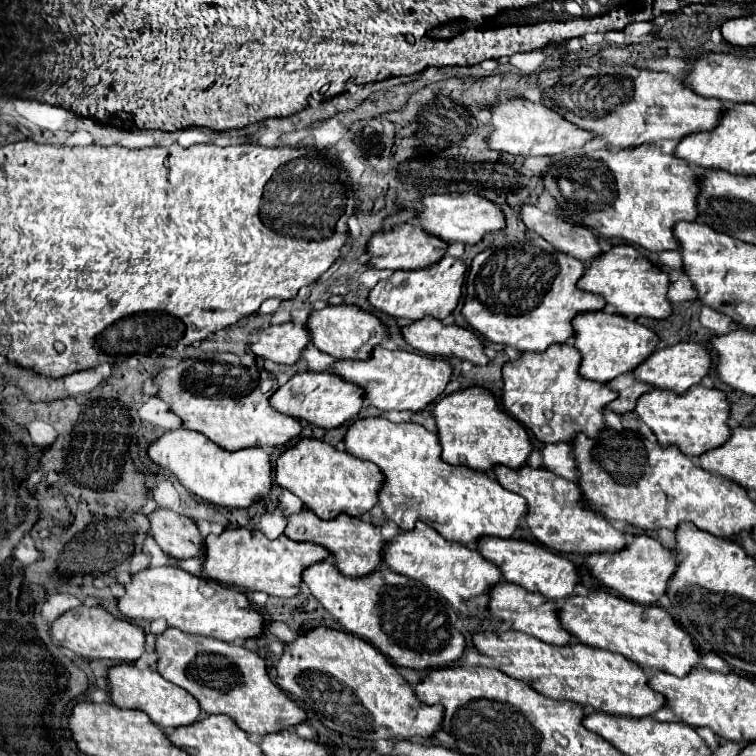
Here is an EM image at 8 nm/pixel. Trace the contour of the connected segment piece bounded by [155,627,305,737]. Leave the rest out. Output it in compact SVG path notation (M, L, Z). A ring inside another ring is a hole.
M175 627L165 629L161 635L157 635L157 671L171 683L181 685L187 689L201 705L205 713L223 713L231 717L239 729L243 729L249 735L261 737L265 733L291 729L297 723L305 721L305 711L285 695L267 675L265 661L239 645L225 643L213 637L195 637L187 635ZM207 649L207 667L201 671L201 661L205 661L205 655L199 651ZM193 661L197 661L197 667L193 669Z

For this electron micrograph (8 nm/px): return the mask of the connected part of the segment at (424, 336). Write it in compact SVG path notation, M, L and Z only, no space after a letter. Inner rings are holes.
M423 317L401 327L401 335L415 351L435 357L467 359L473 365L485 365L489 357L483 353L485 341L469 329L457 325L443 325L433 317Z

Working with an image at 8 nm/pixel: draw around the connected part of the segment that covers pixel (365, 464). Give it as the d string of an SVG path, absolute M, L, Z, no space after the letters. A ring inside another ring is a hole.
M303 437L277 457L275 479L279 487L297 495L307 509L317 513L321 519L331 519L341 513L359 517L369 511L377 503L377 491L383 475L369 461L339 451L321 439Z

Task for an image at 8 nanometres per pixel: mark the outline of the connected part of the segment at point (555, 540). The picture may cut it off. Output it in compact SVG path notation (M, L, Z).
M495 465L493 469L495 479L513 493L519 493L527 501L527 515L525 523L539 543L553 551L561 553L595 553L595 551L615 551L625 545L625 537L611 527L601 515L591 513L589 509L579 509L575 505L575 483L559 477L547 469L533 469L523 465L521 469L511 469L505 465Z

